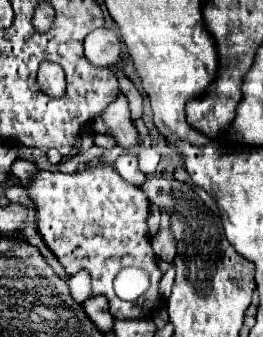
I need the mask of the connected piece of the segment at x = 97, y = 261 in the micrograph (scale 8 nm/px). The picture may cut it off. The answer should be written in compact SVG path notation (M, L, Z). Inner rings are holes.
M97 166L97 168L87 168L77 174L61 174L61 172L39 172L37 178L29 184L25 184L29 190L29 196L33 198L39 214L37 214L37 228L45 240L45 244L57 254L61 264L65 266L67 274L75 274L77 270L85 268L91 272L93 278L93 294L105 294L111 304L111 314L113 318L143 318L149 316L155 308L161 306L159 300L159 280L161 280L161 270L155 264L155 254L151 250L149 238L145 240L145 220L149 212L149 200L141 192L141 188L127 184L111 166ZM135 266L145 272L149 272L151 286L149 290L139 296L133 302L121 300L115 290L113 290L113 280L115 276L127 268Z

